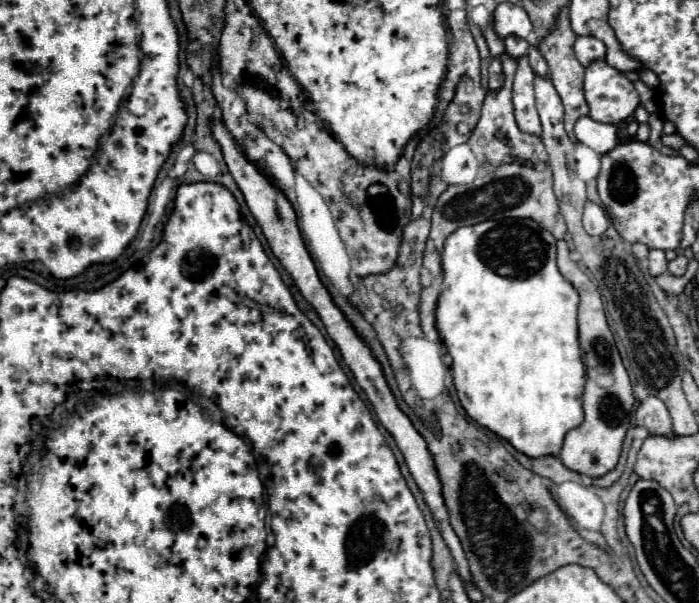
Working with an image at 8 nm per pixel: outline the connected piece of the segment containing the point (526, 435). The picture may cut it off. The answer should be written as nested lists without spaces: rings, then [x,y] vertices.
[[[487,220],[487,222],[475,224],[475,226],[463,226],[463,228],[455,230],[445,240],[443,290],[439,294],[437,308],[435,308],[435,328],[437,328],[439,336],[443,338],[447,352],[453,358],[451,372],[453,372],[453,384],[455,384],[459,402],[477,424],[481,424],[481,426],[489,428],[491,432],[495,432],[497,436],[505,438],[515,450],[519,450],[531,458],[539,458],[539,456],[547,456],[547,454],[557,456],[563,446],[565,434],[583,422],[581,396],[583,396],[583,386],[585,386],[585,366],[581,360],[581,348],[579,348],[579,340],[577,340],[577,304],[579,304],[577,290],[567,280],[563,280],[561,272],[557,270],[553,234],[543,230],[533,220],[509,220],[509,222]]]

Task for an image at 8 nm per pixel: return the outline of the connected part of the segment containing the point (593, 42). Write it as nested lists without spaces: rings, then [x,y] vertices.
[[[579,36],[575,42],[575,54],[583,66],[589,66],[591,62],[605,58],[605,44],[593,36]]]

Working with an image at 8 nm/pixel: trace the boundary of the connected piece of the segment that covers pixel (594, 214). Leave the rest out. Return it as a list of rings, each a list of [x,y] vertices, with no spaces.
[[[587,202],[585,204],[585,212],[583,212],[583,228],[587,234],[591,236],[601,236],[609,226],[609,218],[607,218],[607,212],[593,204],[593,202]]]

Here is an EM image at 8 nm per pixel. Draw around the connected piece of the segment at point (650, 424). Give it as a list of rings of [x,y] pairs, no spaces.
[[[647,396],[635,410],[635,424],[649,430],[649,434],[673,436],[671,416],[657,396]]]

